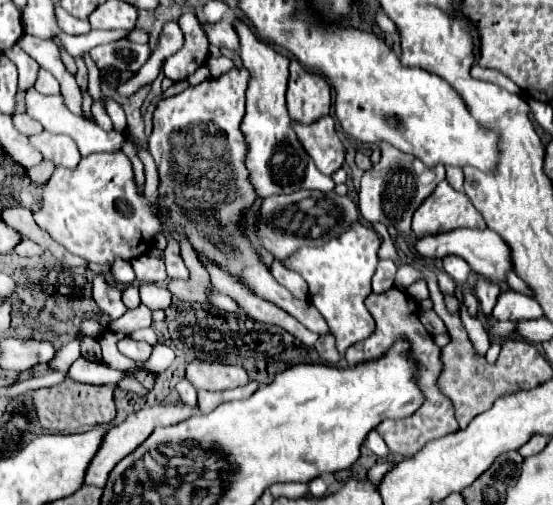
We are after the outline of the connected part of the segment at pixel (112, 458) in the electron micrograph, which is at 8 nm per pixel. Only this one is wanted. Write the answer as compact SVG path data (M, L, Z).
M156 405L156 407L144 407L138 413L132 413L126 417L124 423L120 423L118 427L112 427L108 431L108 435L104 437L104 445L100 447L100 453L96 453L96 457L92 459L92 465L88 467L86 473L86 485L106 485L106 479L110 475L110 471L126 457L130 455L142 441L148 439L148 435L160 427L160 425L176 425L188 417L192 417L194 413L198 413L198 407L192 409L184 409L184 405Z

